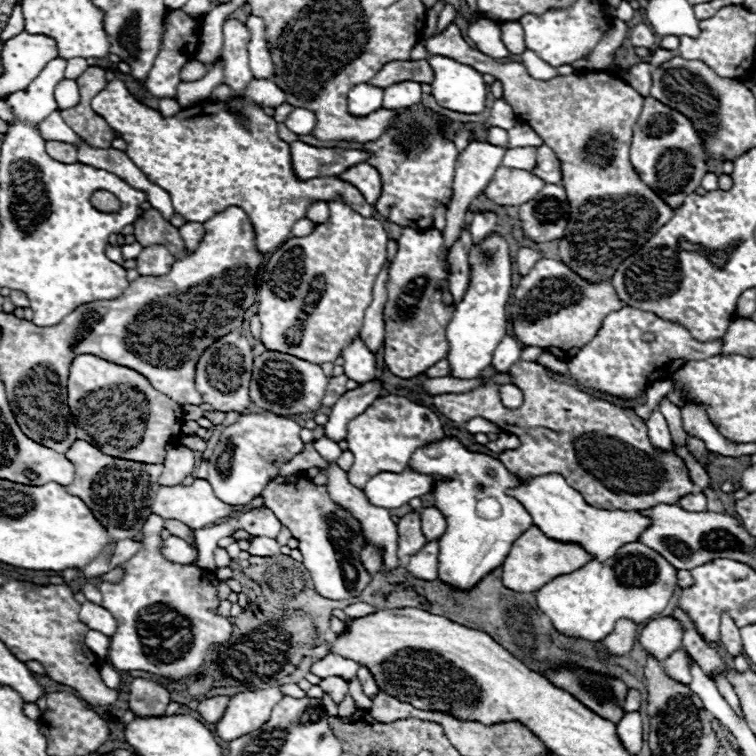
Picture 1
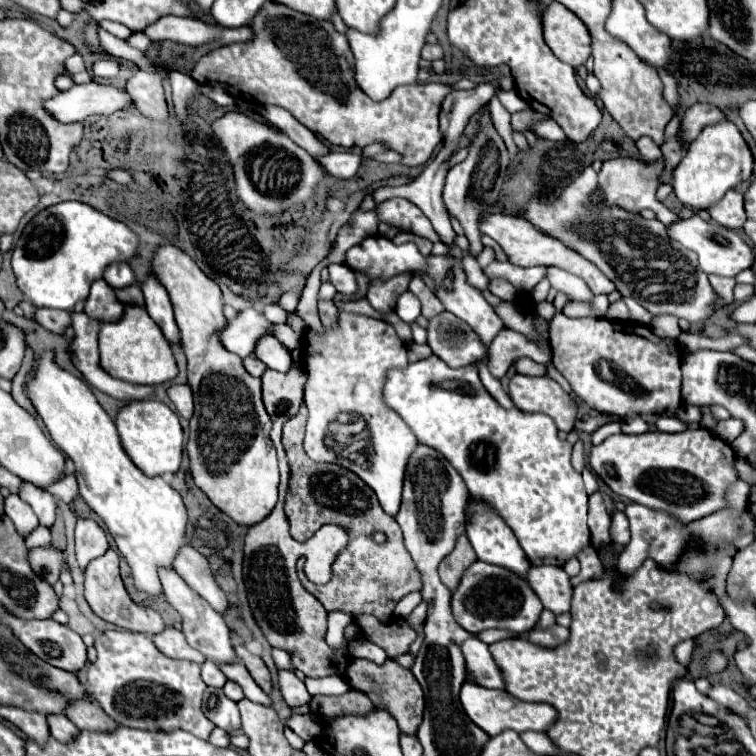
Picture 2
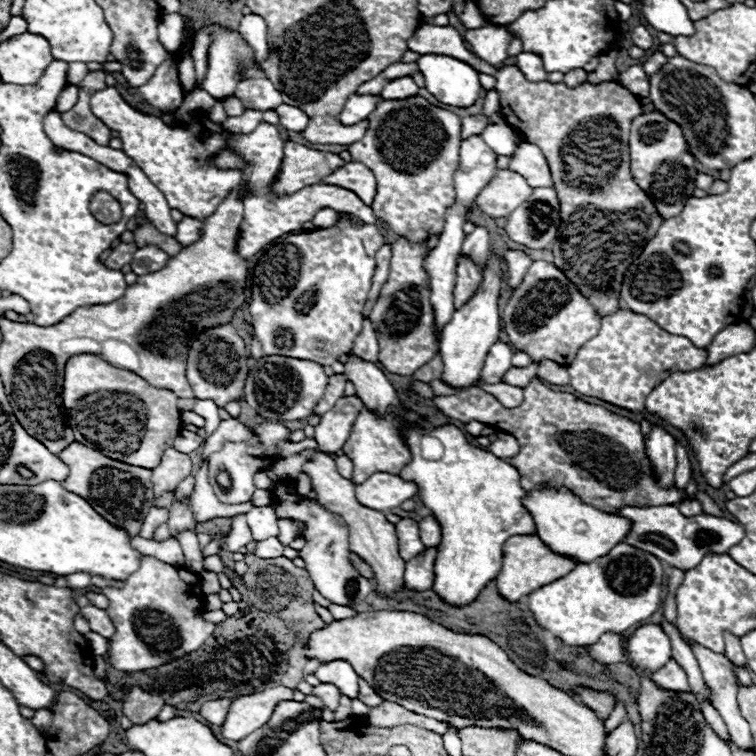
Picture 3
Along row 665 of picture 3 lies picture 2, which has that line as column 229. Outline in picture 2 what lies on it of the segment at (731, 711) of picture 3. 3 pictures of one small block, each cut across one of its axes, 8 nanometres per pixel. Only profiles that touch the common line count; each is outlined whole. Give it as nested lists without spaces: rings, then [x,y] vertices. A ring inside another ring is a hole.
[[[206,688],[204,700],[202,700],[202,710],[204,714],[222,730],[226,732],[236,732],[240,728],[240,714],[238,706],[222,694],[222,688]]]

